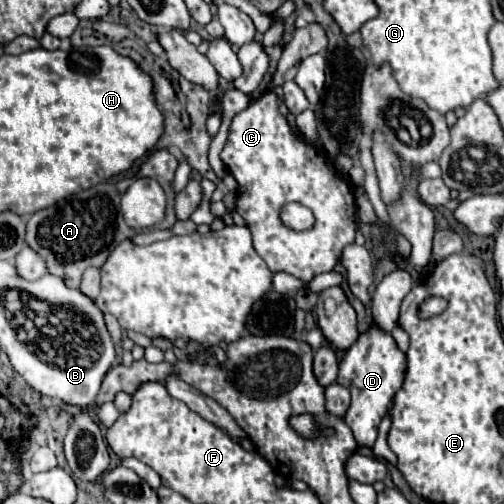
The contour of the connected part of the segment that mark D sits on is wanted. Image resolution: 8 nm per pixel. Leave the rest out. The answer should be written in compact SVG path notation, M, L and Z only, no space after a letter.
M371 325L367 331L363 331L359 339L345 351L345 357L339 363L337 383L349 387L351 391L351 407L345 415L345 423L351 427L359 445L373 447L379 423L385 417L393 395L401 389L405 367L405 353L397 347L391 333L385 333L377 325Z

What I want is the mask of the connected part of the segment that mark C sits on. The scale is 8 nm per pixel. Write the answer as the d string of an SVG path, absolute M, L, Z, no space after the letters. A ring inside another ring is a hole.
M265 91L259 99L253 99L245 111L233 117L227 143L221 151L221 161L225 163L227 171L237 179L237 213L247 221L253 235L255 251L265 259L267 267L273 273L285 271L301 281L311 281L315 275L331 271L339 261L341 249L355 241L355 229L359 221L349 183L337 173L331 173L325 155L321 155L313 145L309 145L299 133L295 133L287 125L285 117L281 117L277 111L277 95L273 91ZM289 201L297 201L315 213L317 221L313 229L297 233L281 223L279 211Z

